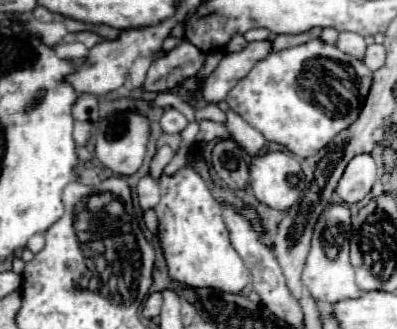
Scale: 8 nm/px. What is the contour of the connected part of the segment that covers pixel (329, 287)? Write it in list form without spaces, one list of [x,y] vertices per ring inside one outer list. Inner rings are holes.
[[[330,204],[326,206],[324,214],[318,218],[314,226],[312,236],[312,248],[306,258],[306,266],[302,272],[302,284],[310,292],[314,300],[334,304],[344,298],[358,298],[362,292],[356,286],[354,278],[354,266],[350,264],[348,252],[350,252],[350,226],[352,226],[352,214],[346,204]]]

